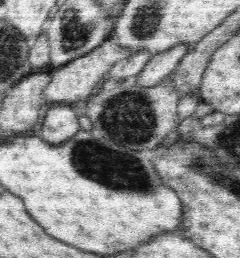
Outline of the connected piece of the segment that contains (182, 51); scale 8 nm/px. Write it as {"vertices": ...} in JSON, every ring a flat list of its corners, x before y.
{"vertices":[[178,43,166,51,153,55,142,73,138,75,138,84,144,87,152,87,169,78,187,53,188,47,184,43]]}

